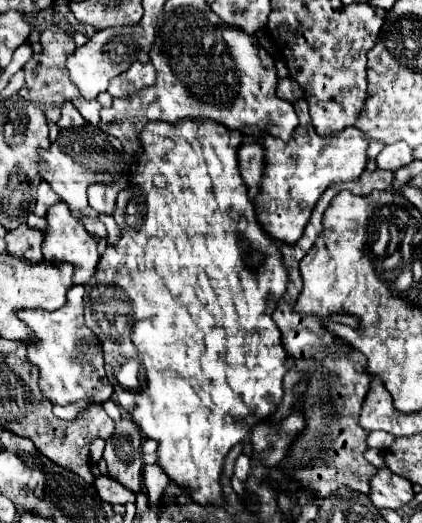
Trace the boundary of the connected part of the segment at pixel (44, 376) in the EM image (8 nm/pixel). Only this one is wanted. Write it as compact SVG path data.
M77 287L71 291L71 299L67 301L67 305L63 307L63 311L19 311L19 319L29 325L35 333L35 341L27 345L27 359L39 367L41 371L41 379L39 385L43 389L43 393L47 395L47 399L51 399L51 403L55 405L73 405L81 399L91 399L93 405L101 405L103 401L107 401L113 393L113 387L105 375L103 369L103 353L101 353L101 345L97 341L97 337L85 327L83 321L83 299L81 293L77 291Z

